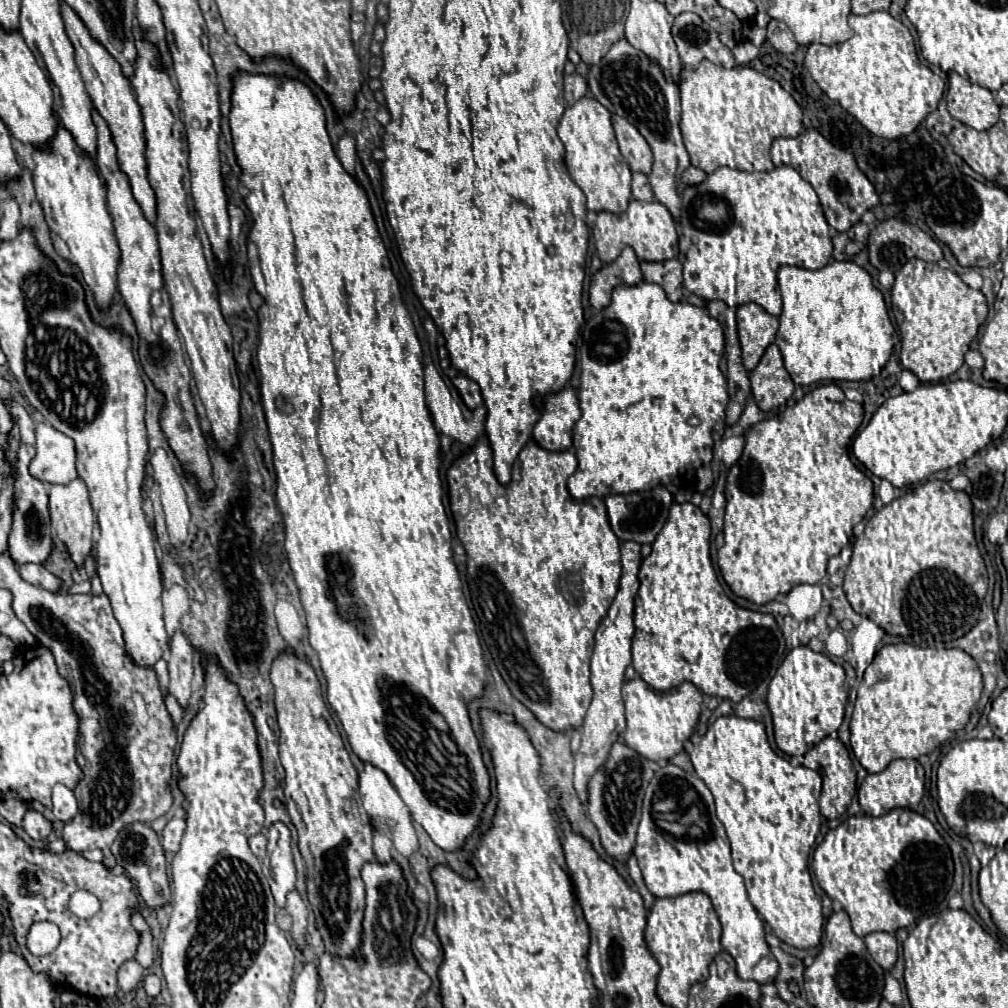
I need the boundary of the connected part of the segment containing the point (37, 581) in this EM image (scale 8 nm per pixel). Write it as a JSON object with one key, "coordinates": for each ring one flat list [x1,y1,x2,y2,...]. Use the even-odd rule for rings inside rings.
{"coordinates":[[20,565,18,573,24,581,48,591,58,591,62,587,62,581,54,577,50,571,46,571,44,565]]}

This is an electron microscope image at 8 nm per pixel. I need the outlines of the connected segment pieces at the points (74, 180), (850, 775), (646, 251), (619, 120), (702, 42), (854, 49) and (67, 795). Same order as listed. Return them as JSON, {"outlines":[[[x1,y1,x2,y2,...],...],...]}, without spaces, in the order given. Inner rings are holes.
{"outlines":[[[64,125,56,127,54,137,44,147,34,147,32,159,36,163,36,167,32,171,32,179,34,179,38,201,44,209,46,221,52,231,54,247,64,259,68,259,80,267,84,281,94,291,98,307,106,309,112,301,112,295,116,293,116,267,118,267,118,259,120,259,120,249,118,249,118,243,114,237,112,217,106,209,106,187,98,175,98,169,96,169,92,157,86,151,78,149,78,143,74,141,72,133,68,129,64,129]],[[826,737,822,739,818,745,814,745,806,755,804,755,804,767,814,769,816,773,820,773,822,777,822,797,820,797,820,813,826,819,836,819,840,815,846,813,852,797,856,795,857,776,852,761,850,761,850,753,846,751,846,747,842,745,842,741]],[[632,199,624,213,618,213,618,215,608,213,608,211,598,213,596,227,594,227,592,235,594,235,598,257,606,265,610,265,610,261,614,261,626,245,630,245,636,251,638,261,664,261,664,259,672,259,678,255,676,223,674,223,670,211,658,201,644,203,644,201]],[[612,115,612,125,614,125,614,133,616,133,616,139,618,139,620,153,626,159,626,163,630,165,630,169,644,173,644,175,650,175,652,151,650,151,646,139,624,117]],[[696,13,678,15,672,25,672,37,686,67,696,69,702,59,708,59,726,69,732,69,736,65,732,51,720,43,718,33]],[[888,11,850,15,854,37,828,47,812,43,804,65,818,87,854,115,862,127,884,139,910,135,936,107,944,95,944,81,920,63,910,31]],[[58,783,52,789,52,803,54,803,54,815,56,819,60,819,62,823,68,823,74,819,74,815,78,813,78,803,76,797,72,793,72,789,66,789,66,785]]]}

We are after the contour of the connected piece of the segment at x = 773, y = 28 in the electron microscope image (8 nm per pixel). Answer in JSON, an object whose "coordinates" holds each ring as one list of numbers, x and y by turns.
{"coordinates":[[772,19,768,23,768,41,780,53,794,53,798,49,798,43,796,43,794,33,788,29,786,23,776,21,776,19]]}

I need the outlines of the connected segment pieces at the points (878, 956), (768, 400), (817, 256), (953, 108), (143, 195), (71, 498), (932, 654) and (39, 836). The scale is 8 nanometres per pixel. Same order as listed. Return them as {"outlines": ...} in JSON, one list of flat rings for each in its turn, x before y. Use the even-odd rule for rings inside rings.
{"outlines":[[[870,933,864,937,864,943,872,959,886,971,890,971,898,957,898,943,892,933]],[[776,345,766,349,758,367,750,373,750,383,754,401,762,411,772,411,792,397,794,383,784,369,782,355]],[[788,165,766,173,746,173,740,169,720,167,710,173,700,185,686,187,682,195,680,215,680,261,684,265,684,289,706,299,724,301,730,309,746,303,758,303,770,315,782,313,778,289,778,267,796,265,802,269,822,269,832,261,830,229,822,213,816,191,800,173]],[[958,73,948,75,946,101,948,113,976,131,986,131,998,121,1000,107,994,101,994,95,988,89,960,77]],[[66,1,60,3,60,13,62,13,64,25,66,25,66,33,72,41,72,45,74,45,76,63,78,63,78,69,80,69,82,79,86,83,86,91,88,91,94,107,98,109,98,113,106,119,108,127,110,127,112,139,114,139,116,149,118,149,118,165,130,177,134,199,140,203,146,219,150,223,154,223,154,219,156,219,156,197,154,197,154,191,152,191,152,187,148,185,148,179,146,179,144,125,142,125,140,105,134,99,132,85,122,75,122,67,118,65,118,61,114,61,114,57,110,57,110,53,106,51,106,47,100,41,94,41,94,37,86,29,84,21,74,13,74,9,70,9,70,5,66,5]],[[78,477,68,485,52,485,50,487,50,519,52,527,58,533,58,539,66,545,76,565,82,565,84,559,88,559,90,547,92,547,92,527,94,527,94,513,88,497,86,483]],[[906,643,884,645,868,665,858,687,858,699,850,719,850,747,868,773,880,773,894,759,918,759,964,729,982,693,982,673,962,649,922,649]],[[28,811,24,815,22,827,34,841,46,841,48,835,52,833,52,823,42,813,36,813,36,811]]]}

